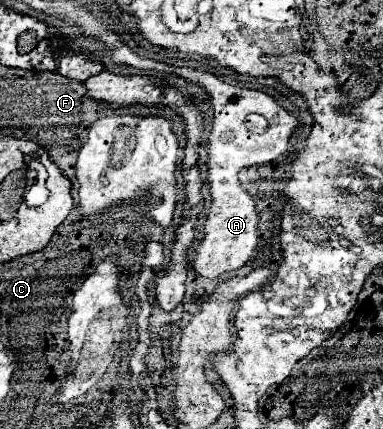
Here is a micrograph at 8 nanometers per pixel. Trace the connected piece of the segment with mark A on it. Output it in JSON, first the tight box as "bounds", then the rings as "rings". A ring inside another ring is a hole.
{"bounds":[74,17,298,279],"rings":[[[88,17],[86,23],[82,19],[76,19],[74,23],[80,23],[84,27],[84,35],[92,35],[92,37],[104,41],[112,49],[114,61],[118,65],[132,65],[136,69],[156,69],[156,71],[164,71],[164,73],[178,73],[180,77],[186,77],[190,83],[200,83],[204,87],[204,91],[210,95],[210,101],[214,105],[214,121],[210,125],[210,137],[206,143],[206,153],[208,153],[206,165],[208,165],[208,183],[210,183],[212,203],[210,203],[210,209],[208,209],[206,221],[204,221],[204,239],[192,255],[192,265],[198,275],[210,277],[210,279],[246,265],[258,247],[260,235],[258,235],[256,199],[250,197],[250,193],[240,187],[238,171],[242,169],[242,165],[268,163],[268,161],[276,161],[278,157],[286,155],[288,147],[290,147],[290,137],[298,129],[298,119],[292,113],[288,113],[284,107],[280,107],[278,101],[264,91],[228,85],[222,79],[218,79],[216,75],[206,73],[200,67],[174,67],[168,63],[140,57],[138,53],[134,53],[134,49],[130,45],[120,41],[120,35],[116,31],[110,31],[110,27],[104,25],[104,21],[100,17],[96,17],[96,19]],[[248,113],[260,113],[260,115],[248,115]],[[244,119],[246,119],[246,127],[252,133],[244,127]]]}

